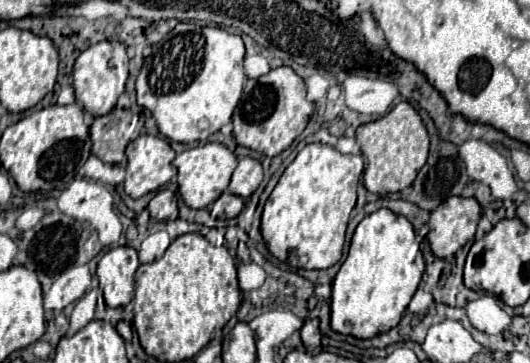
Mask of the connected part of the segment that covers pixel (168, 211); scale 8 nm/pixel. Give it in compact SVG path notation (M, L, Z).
M160 190L148 204L152 220L176 220L178 218L178 198L172 190Z

